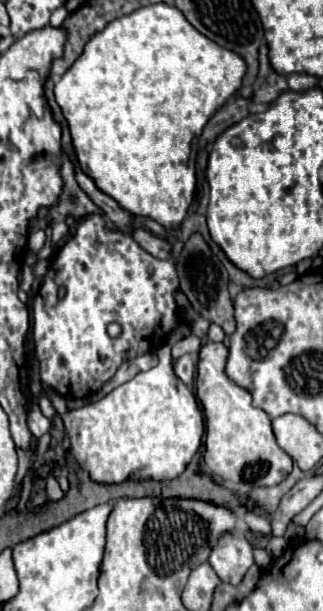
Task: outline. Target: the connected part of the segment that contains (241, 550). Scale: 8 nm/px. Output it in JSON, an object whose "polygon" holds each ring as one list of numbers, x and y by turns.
{"polygon":[[225,533,219,539,217,547,211,551,209,563,221,581,239,585,249,567,255,563,253,547,247,539,241,539,235,533]]}

